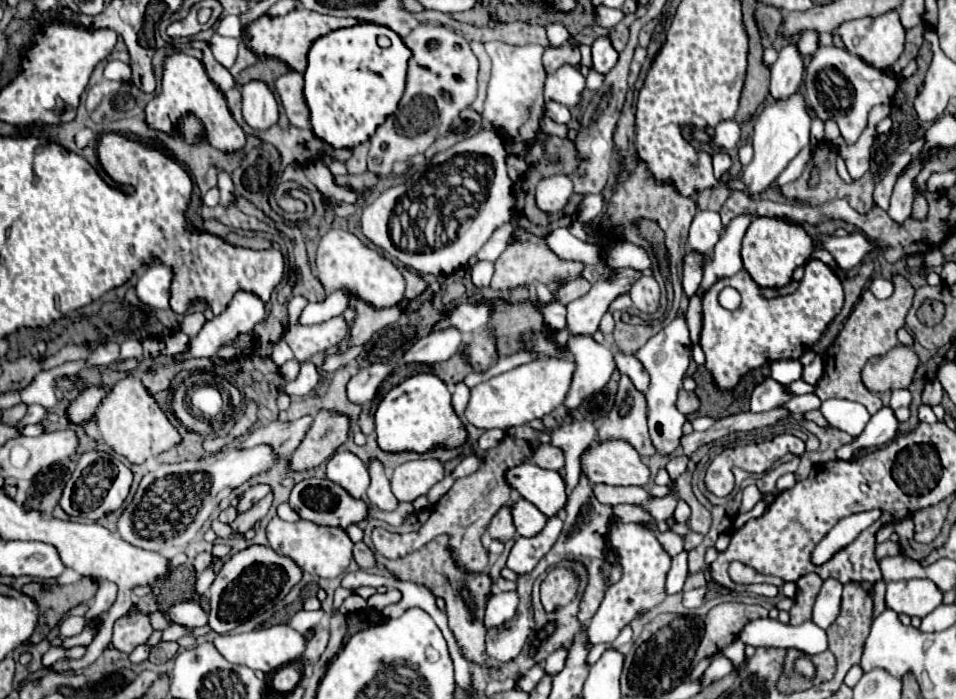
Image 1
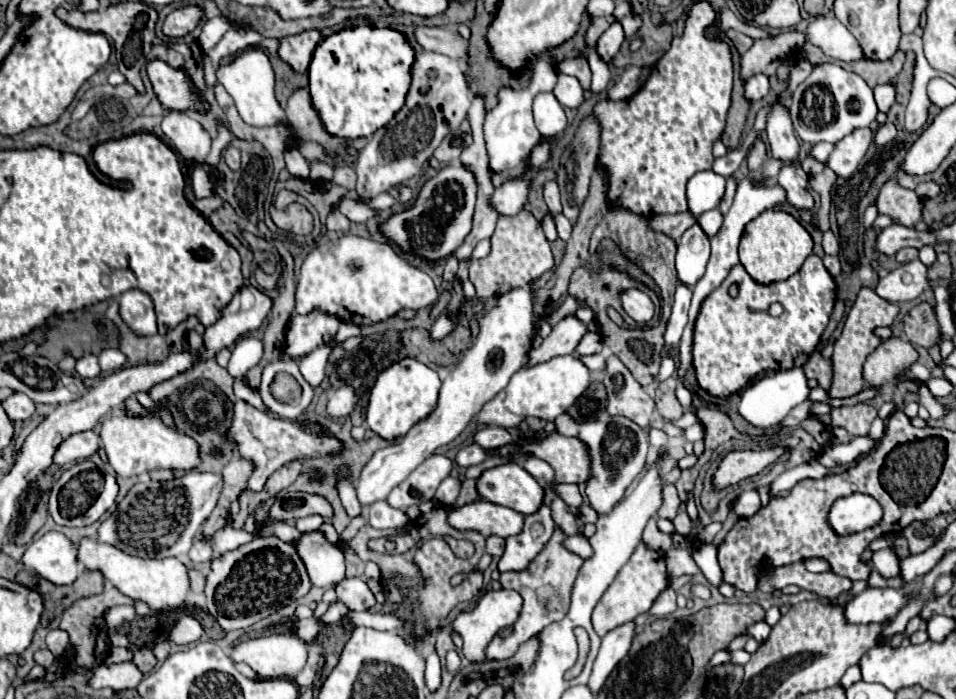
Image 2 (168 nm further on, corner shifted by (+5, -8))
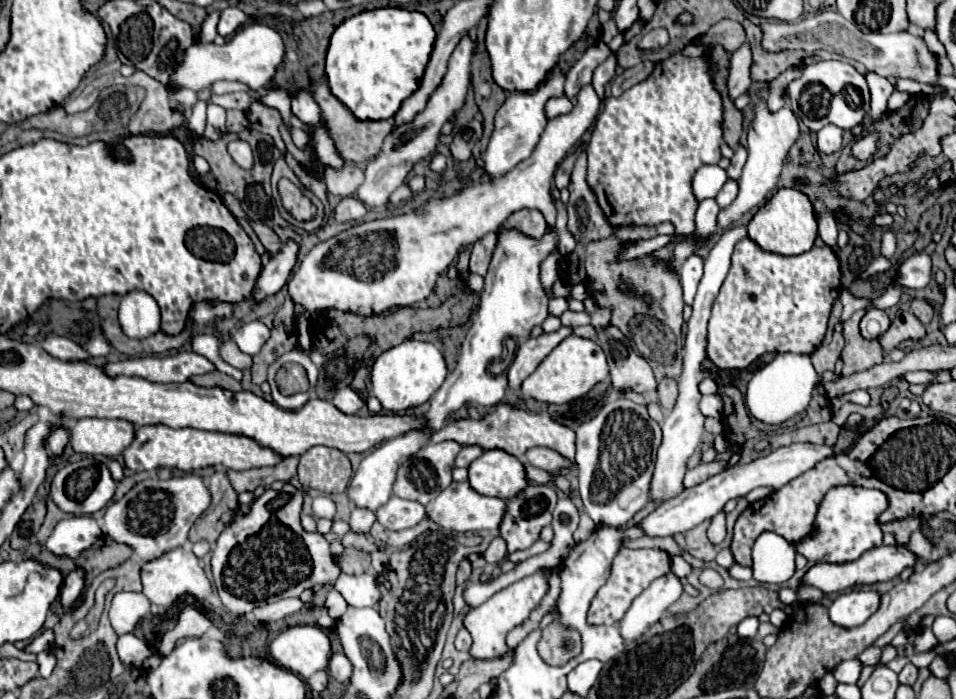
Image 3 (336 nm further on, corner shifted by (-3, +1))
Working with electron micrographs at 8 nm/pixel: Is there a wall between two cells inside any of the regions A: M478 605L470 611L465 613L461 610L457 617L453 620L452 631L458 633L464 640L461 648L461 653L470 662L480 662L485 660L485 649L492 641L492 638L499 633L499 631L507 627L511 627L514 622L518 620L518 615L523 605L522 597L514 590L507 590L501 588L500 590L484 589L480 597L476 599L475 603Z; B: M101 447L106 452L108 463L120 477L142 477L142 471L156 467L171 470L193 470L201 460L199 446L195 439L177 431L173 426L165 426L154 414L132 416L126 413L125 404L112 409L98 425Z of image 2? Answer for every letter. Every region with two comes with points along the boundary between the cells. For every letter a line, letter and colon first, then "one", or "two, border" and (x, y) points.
A: one
B: one

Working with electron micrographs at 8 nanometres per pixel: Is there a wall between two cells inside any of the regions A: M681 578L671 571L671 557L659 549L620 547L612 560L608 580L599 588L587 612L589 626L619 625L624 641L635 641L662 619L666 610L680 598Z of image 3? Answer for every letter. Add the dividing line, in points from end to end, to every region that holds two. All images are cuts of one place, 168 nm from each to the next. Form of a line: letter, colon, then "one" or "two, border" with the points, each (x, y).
A: two, border (670, 571), (662, 576), (658, 576), (631, 602), (618, 622), (619, 624)

